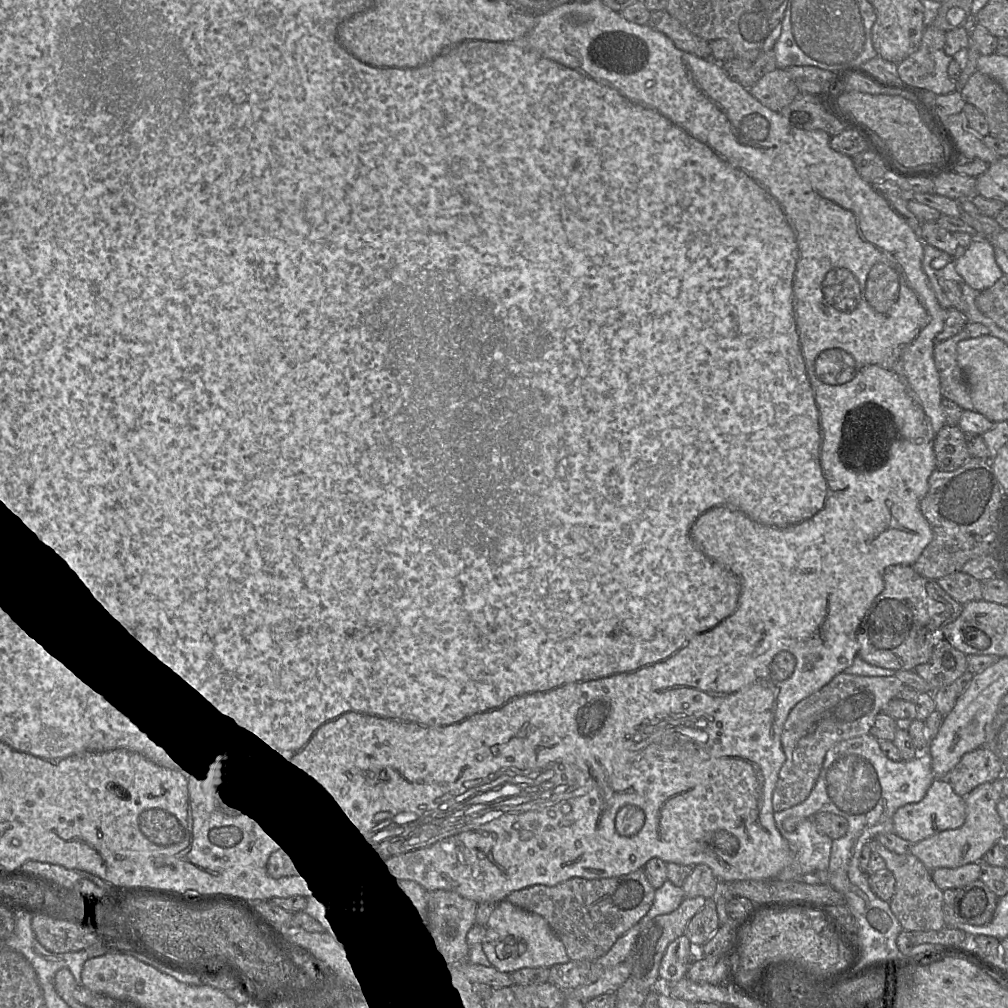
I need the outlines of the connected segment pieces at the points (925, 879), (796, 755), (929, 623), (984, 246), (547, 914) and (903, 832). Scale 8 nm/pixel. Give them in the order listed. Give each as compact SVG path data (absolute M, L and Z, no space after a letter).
M872 839L868 842L872 853L881 856L886 869L895 877L895 890L890 900L890 908L900 922L903 930L929 931L940 930L945 926L943 918L943 891L934 883L931 872L912 854L896 854L879 841Z
M836 675L827 685L798 702L783 727L781 744L786 760L772 795L772 806L780 812L802 803L820 775L827 751L835 744L870 733L875 716L903 689L896 676Z
M893 565L885 569L884 575L884 589L882 592L874 599L865 616L863 617L859 629L857 632L858 640L858 655L867 663L894 671L914 671L916 666L924 664L929 661L935 646L944 639L944 628L954 622L962 613L963 605L954 600L948 593L946 593L943 588L934 579L925 578L915 572L911 565Z
M973 236L965 253L955 260L955 269L973 289L991 287L1002 275L995 260L994 246L985 237Z
M644 869L604 878L571 878L555 886L534 885L510 893L505 900L543 917L563 943L570 960L594 962L649 911L655 890Z
M935 779L921 801L897 809L893 815L893 833L916 844L941 831L960 828L966 818L964 798L954 792L946 779Z

